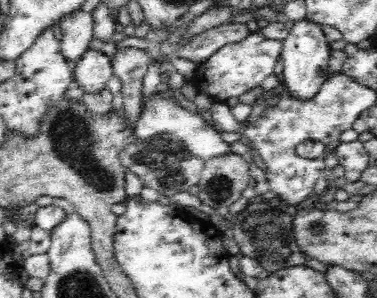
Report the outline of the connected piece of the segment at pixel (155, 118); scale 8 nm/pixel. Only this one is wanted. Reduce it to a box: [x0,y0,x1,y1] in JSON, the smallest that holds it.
[133,93,235,162]

